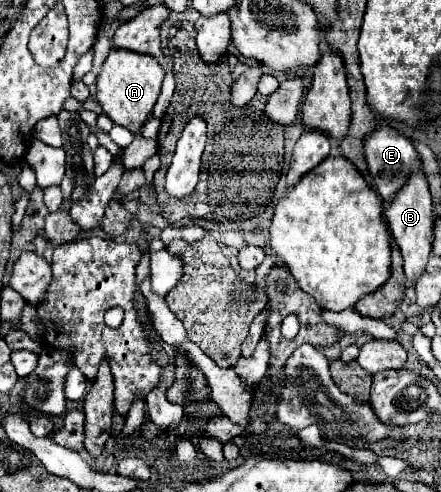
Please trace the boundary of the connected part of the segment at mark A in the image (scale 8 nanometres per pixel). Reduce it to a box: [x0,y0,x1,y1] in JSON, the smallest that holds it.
[96,50,164,134]

